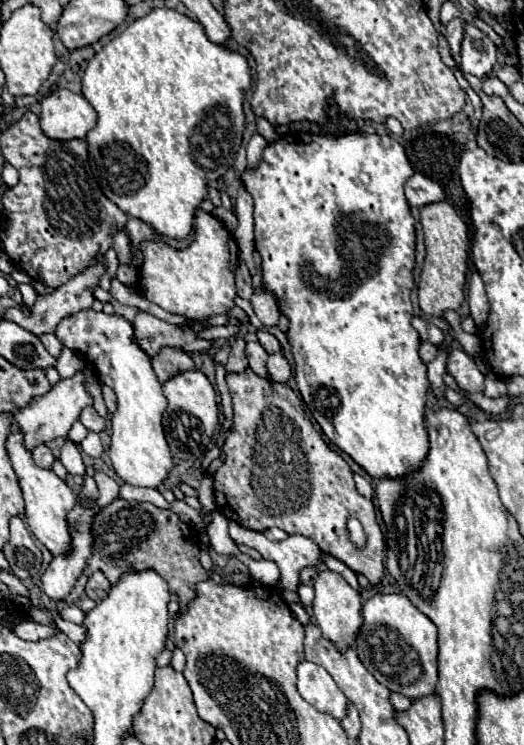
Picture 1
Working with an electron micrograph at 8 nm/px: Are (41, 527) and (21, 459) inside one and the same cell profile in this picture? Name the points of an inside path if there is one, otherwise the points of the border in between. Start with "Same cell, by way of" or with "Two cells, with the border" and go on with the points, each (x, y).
Same cell, by way of (38, 496)

